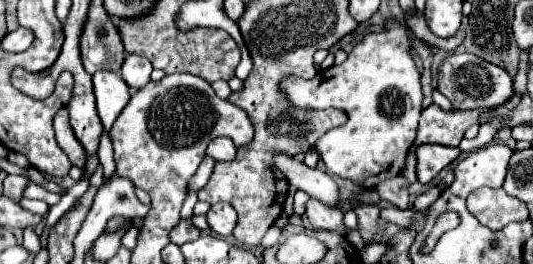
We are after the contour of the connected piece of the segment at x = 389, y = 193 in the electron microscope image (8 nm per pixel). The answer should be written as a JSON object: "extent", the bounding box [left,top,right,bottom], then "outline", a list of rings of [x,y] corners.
{"extent":[377,176,409,208],"outline":[[[403,176],[397,178],[385,178],[385,182],[377,184],[377,192],[383,200],[395,204],[397,208],[409,208],[409,182]]]}

